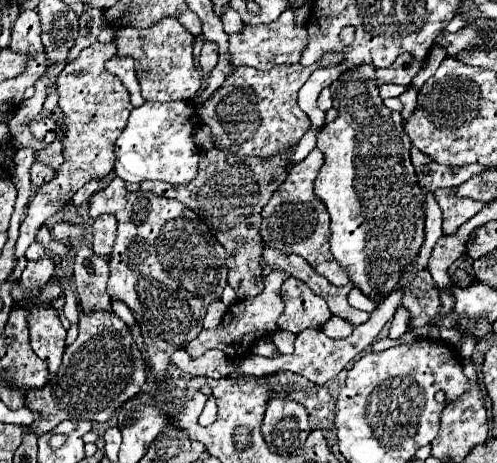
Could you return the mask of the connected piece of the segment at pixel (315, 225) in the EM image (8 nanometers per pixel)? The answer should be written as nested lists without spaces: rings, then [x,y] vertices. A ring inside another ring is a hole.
[[[314,149],[304,161],[296,163],[290,169],[290,175],[286,183],[280,187],[280,191],[274,193],[274,197],[268,201],[268,205],[262,211],[262,225],[260,225],[260,235],[264,243],[272,249],[284,251],[284,253],[296,253],[302,255],[314,271],[324,275],[328,281],[334,285],[346,285],[350,279],[346,271],[336,263],[336,259],[330,255],[330,217],[324,207],[324,203],[314,195],[314,179],[324,163],[322,151]]]

